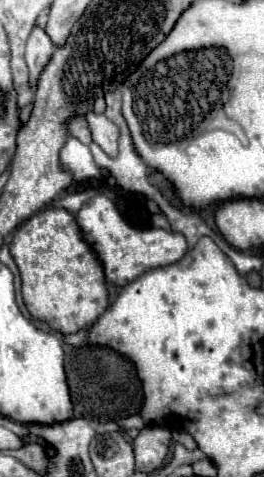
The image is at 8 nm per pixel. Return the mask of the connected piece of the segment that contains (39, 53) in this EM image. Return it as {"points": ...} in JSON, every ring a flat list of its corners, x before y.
{"points":[[35,25,31,35,29,35,29,41,27,41,27,51,25,51,25,61,27,61,27,67,29,67,29,73,31,73,31,79,33,79,33,87,41,75,41,71,45,69,47,61,51,59,55,51,55,45,53,41,49,39,49,35,45,33,43,27]]}

